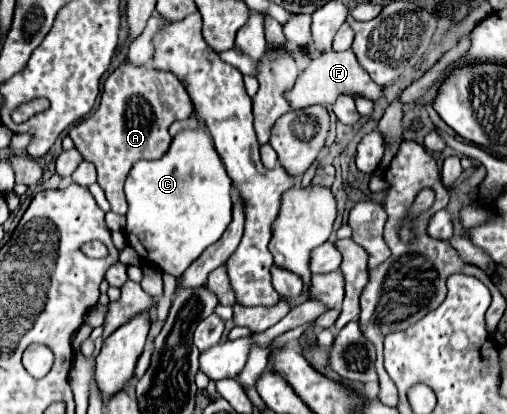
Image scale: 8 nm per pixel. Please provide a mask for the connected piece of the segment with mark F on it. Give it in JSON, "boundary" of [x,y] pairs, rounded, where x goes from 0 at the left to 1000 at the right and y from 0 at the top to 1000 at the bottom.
{"boundary":[[[649,121],[645,130],[617,140],[613,155],[590,179],[582,208],[574,222],[566,222],[566,242],[574,246],[574,256],[586,261],[602,261],[602,256],[617,256],[617,251],[637,251],[637,256],[653,256],[661,251],[669,227],[692,227],[692,232],[720,232],[728,242],[744,242],[751,232],[751,208],[744,208],[728,179],[708,159],[696,121],[680,121],[680,126],[657,126]]]}

